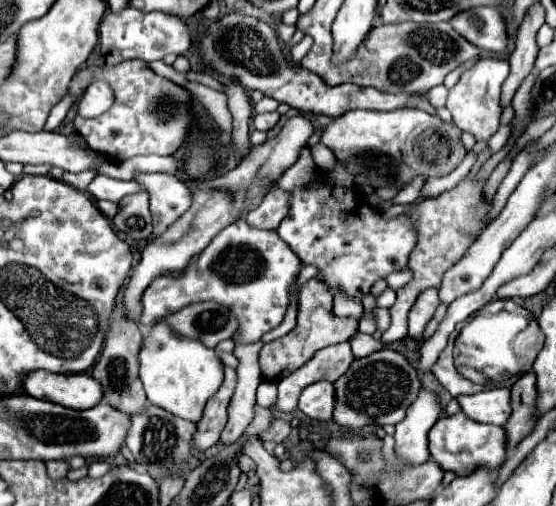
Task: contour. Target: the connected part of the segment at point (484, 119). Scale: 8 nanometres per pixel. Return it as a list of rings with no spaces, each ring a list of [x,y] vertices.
[[[481,57],[473,67],[463,71],[459,81],[449,89],[447,109],[453,115],[453,123],[467,133],[473,133],[477,141],[489,141],[489,137],[499,129],[501,117],[501,85],[509,75],[509,61],[497,57]]]

